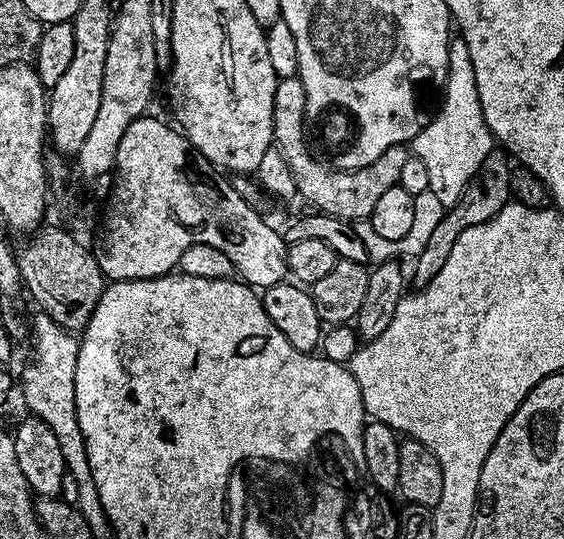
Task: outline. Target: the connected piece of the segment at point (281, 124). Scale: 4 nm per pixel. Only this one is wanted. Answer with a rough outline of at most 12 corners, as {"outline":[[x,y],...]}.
{"outline":[[307,91],[274,92],[273,142],[297,194],[320,213],[368,219],[411,155],[392,146],[362,170],[334,170],[307,142]]}

